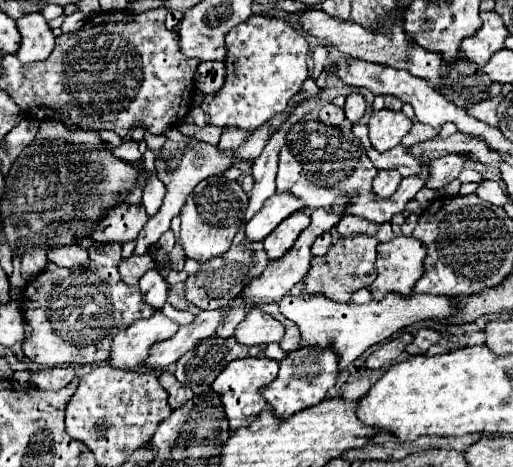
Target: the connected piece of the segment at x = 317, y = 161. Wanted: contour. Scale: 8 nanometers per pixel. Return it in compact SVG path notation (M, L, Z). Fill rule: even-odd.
M299 121L291 125L287 133L287 141L283 149L279 151L279 171L277 171L277 191L289 191L297 195L301 201L307 203L307 207L319 209L329 207L333 201L341 195L353 197L353 203L349 203L347 213L361 215L373 223L387 223L393 215L403 213L407 201L415 199L417 191L425 187L425 181L429 177L429 169L423 169L419 175L403 177L397 193L389 199L379 199L371 189L371 173L373 165L365 153L365 147L361 141L353 135L351 123L343 123L339 127L331 127L319 121Z

